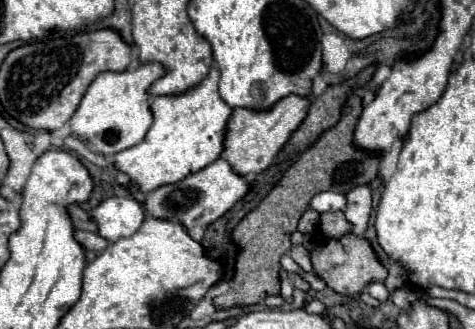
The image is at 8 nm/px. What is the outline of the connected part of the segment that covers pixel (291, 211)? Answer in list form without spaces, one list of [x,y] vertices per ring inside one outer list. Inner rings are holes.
[[[355,94],[349,96],[337,126],[323,132],[321,138],[309,150],[305,150],[295,164],[291,164],[291,168],[283,174],[277,186],[261,200],[261,204],[235,226],[235,230],[231,232],[231,242],[239,248],[239,254],[235,258],[235,276],[231,292],[213,298],[215,308],[221,310],[233,306],[249,306],[265,300],[265,296],[269,294],[279,294],[279,258],[291,248],[289,236],[297,230],[297,222],[301,214],[309,208],[309,200],[323,190],[345,194],[351,188],[369,184],[377,178],[379,158],[351,144],[361,108],[361,98]]]

